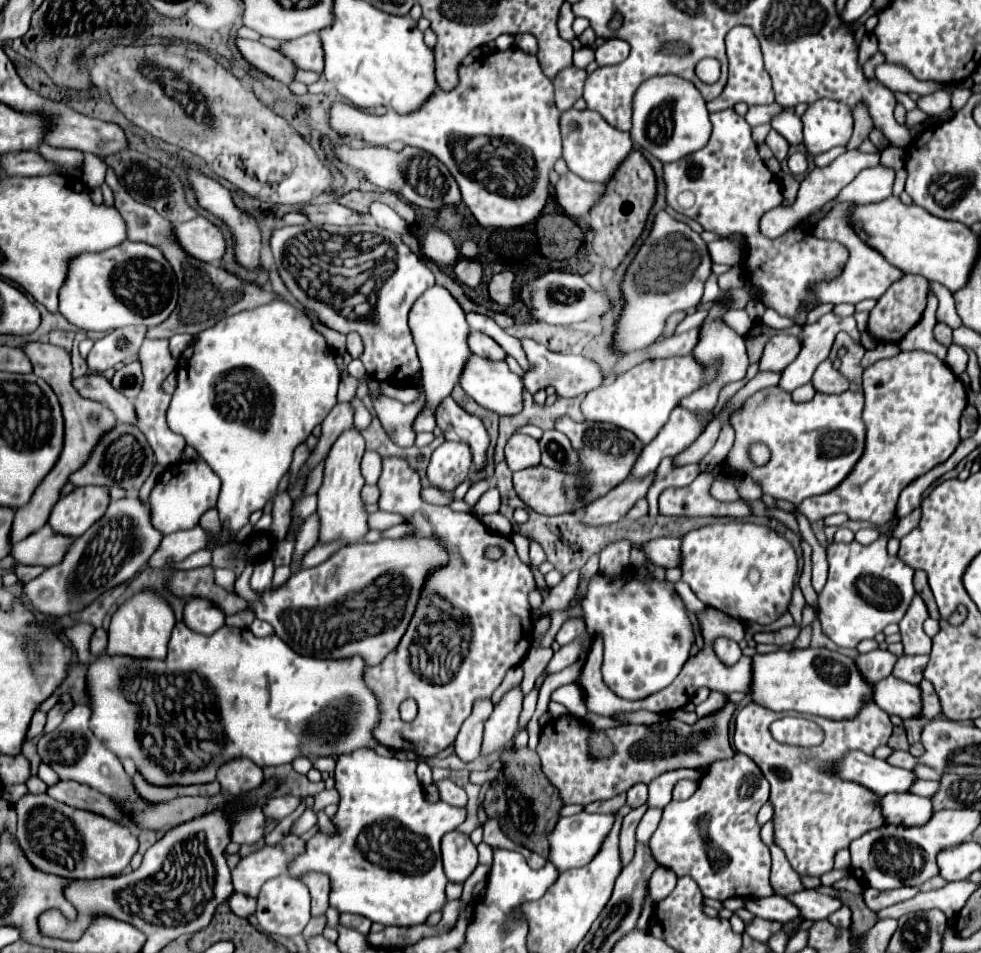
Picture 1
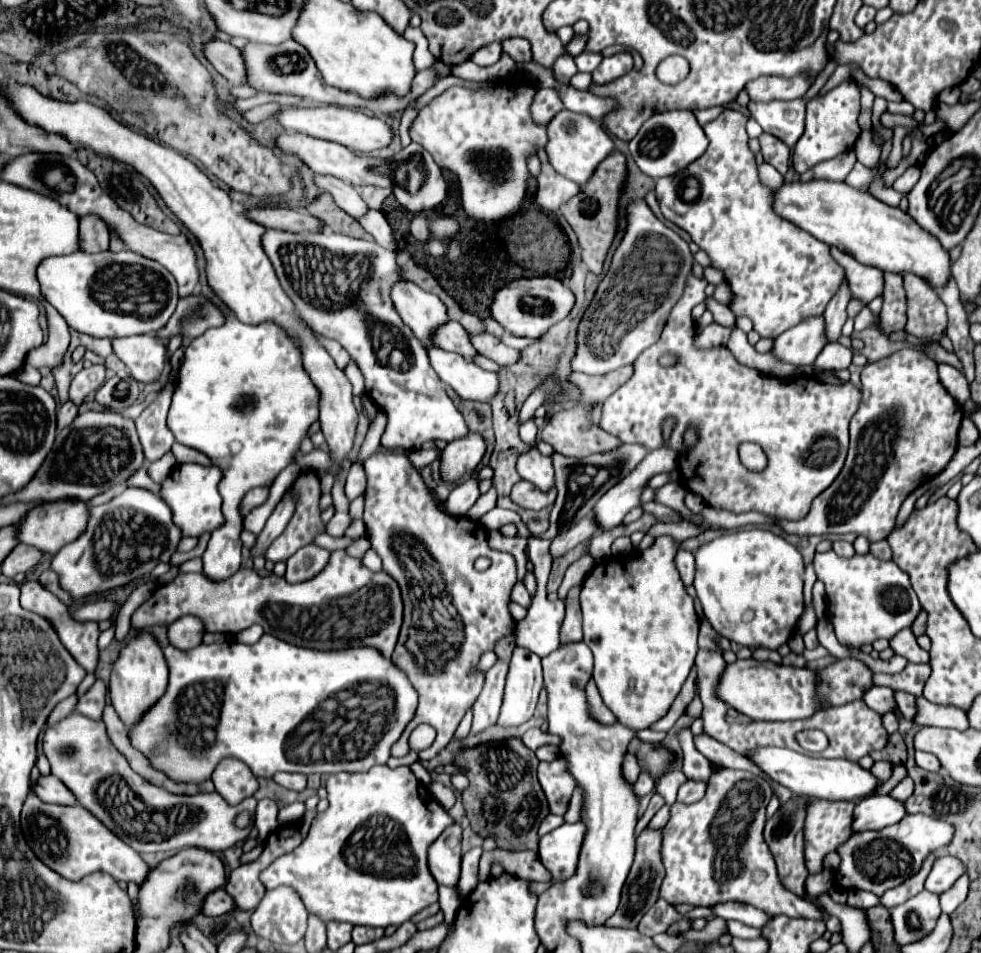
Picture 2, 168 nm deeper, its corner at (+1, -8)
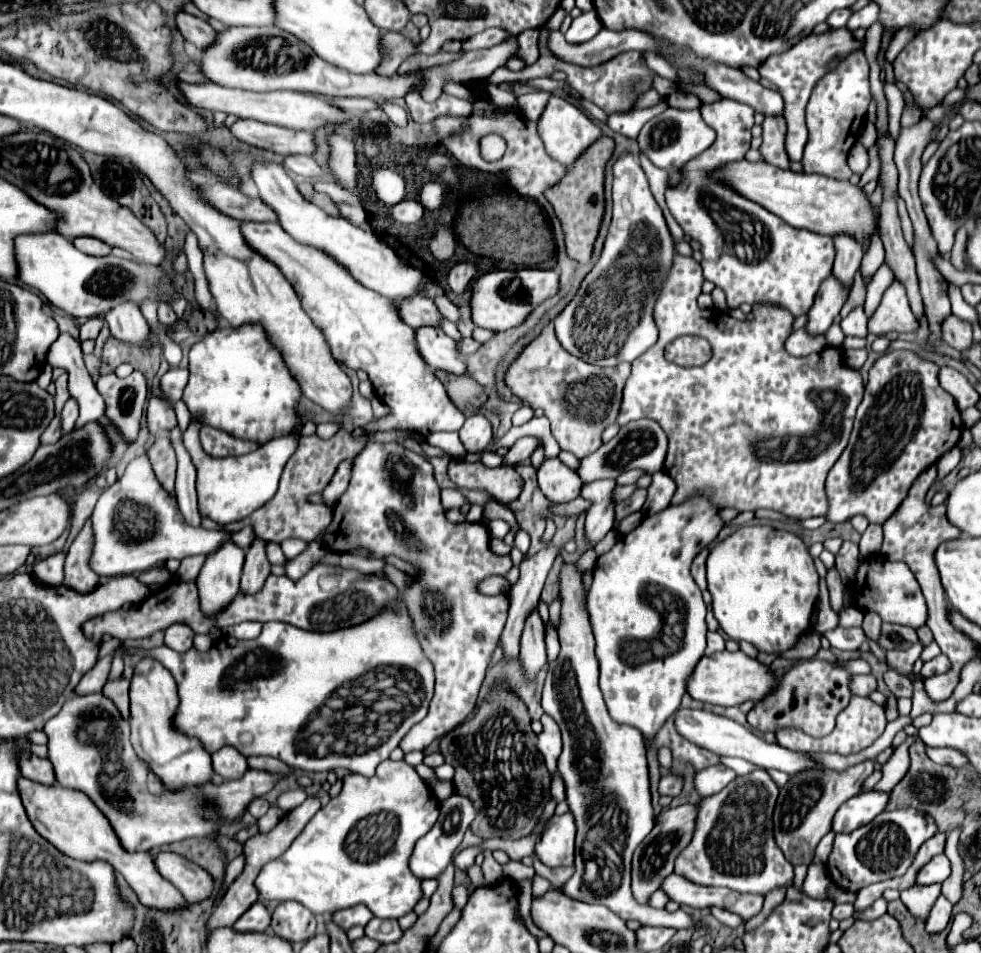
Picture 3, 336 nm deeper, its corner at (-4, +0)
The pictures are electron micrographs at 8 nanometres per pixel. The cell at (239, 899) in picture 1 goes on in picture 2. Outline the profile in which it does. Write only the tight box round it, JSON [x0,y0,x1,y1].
[201,888,233,916]

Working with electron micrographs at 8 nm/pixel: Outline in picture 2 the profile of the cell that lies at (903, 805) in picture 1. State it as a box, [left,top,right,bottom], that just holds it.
[851,796,907,830]

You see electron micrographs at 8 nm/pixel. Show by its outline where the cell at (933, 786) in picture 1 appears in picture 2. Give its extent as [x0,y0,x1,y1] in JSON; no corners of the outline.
[889,776,913,802]

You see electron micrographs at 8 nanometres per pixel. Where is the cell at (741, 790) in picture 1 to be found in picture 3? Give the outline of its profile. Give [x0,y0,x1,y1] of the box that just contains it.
[674,770,794,896]

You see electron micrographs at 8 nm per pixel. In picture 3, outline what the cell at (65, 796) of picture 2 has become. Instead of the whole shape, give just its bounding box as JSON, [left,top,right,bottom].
[20,750,56,786]

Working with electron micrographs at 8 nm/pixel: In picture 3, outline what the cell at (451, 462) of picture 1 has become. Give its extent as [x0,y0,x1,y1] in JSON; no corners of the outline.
[460,414,492,452]

